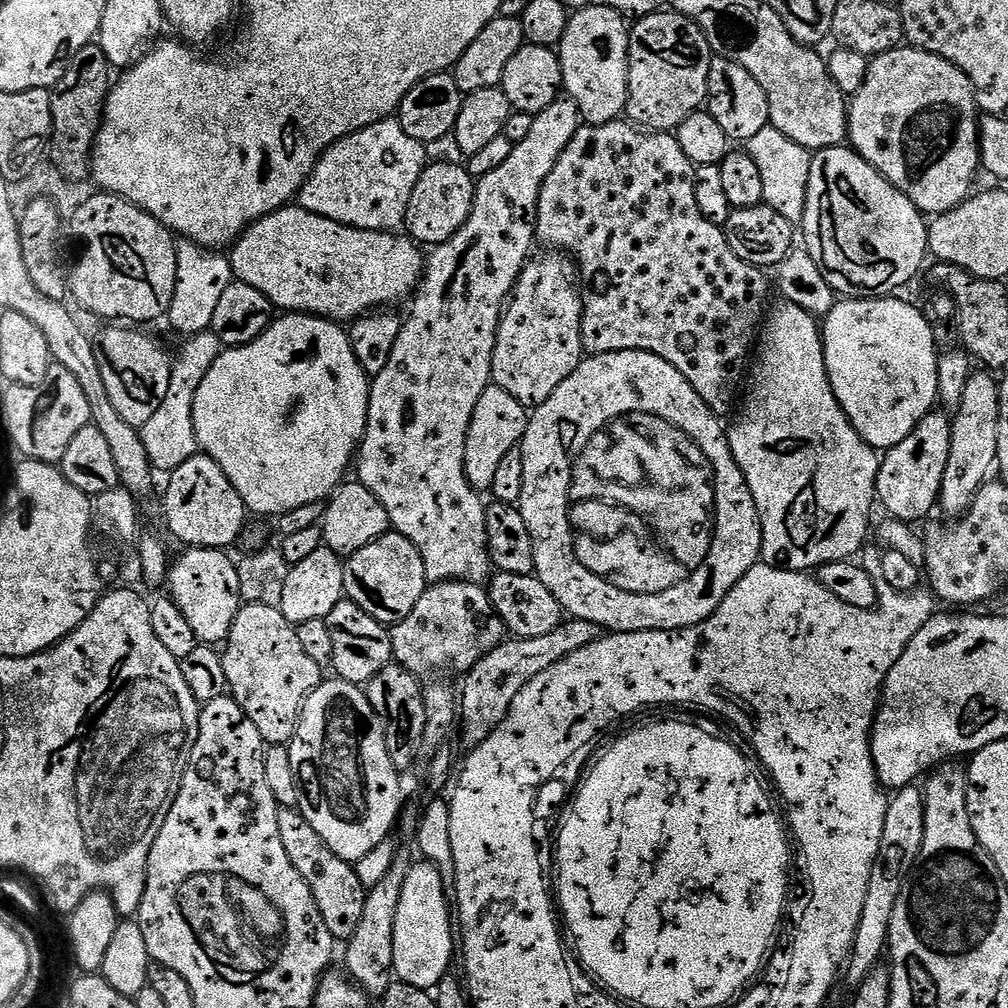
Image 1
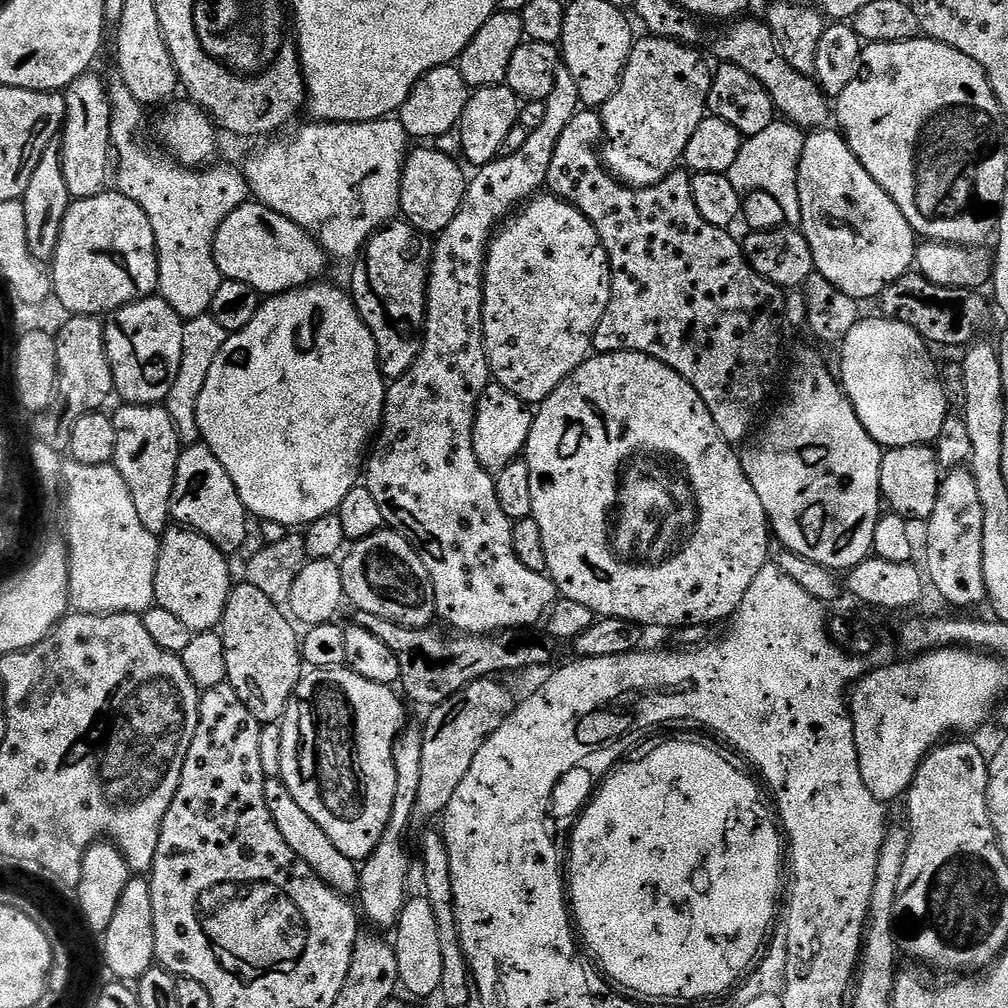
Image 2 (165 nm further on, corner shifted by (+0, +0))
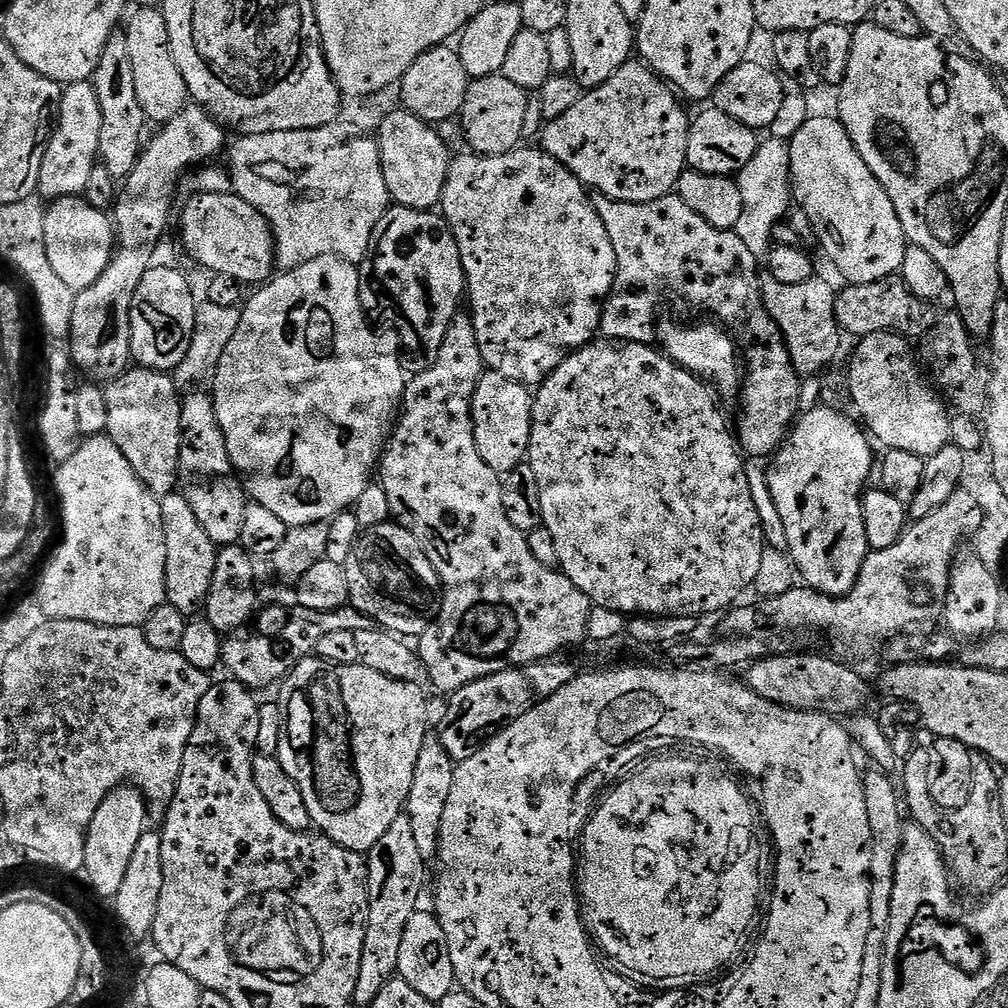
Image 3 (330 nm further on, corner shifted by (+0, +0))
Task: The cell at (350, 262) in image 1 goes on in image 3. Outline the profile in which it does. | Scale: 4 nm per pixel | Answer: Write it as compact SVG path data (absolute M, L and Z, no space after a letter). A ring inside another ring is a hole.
M232 192L228 193L202 193L200 195L193 195L190 202L184 208L184 213L180 216L180 236L184 239L184 248L201 264L204 268L209 268L209 273L221 276L227 274L230 278L234 278L241 286L260 286L265 283L273 275L274 261L276 258L276 241L272 238L272 227L266 222L266 218L255 208L250 206L250 202L246 202L243 198Z

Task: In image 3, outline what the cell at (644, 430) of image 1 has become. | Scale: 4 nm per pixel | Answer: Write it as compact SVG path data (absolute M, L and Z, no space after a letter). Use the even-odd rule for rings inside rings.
M585 344L567 356L558 366L558 370L550 373L543 384L535 389L526 462L530 470L534 470L538 490L542 493L542 526L550 530L554 537L560 563L559 571L570 578L570 582L574 582L574 586L578 586L578 590L582 590L582 594L586 594L595 607L609 608L625 614L703 618L711 612L720 614L731 609L741 599L739 596L755 585L758 566L762 566L762 554L766 547L762 522L758 518L754 498L750 498L750 482L746 482L744 469L745 457L738 447L737 437L729 421L728 424L724 421L719 406L721 407L709 385L668 359L663 351L646 344Z

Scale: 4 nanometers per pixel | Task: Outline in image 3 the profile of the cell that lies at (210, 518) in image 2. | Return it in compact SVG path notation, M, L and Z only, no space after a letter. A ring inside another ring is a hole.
M204 390L189 391L189 396L185 395L182 400L179 477L182 494L190 502L190 510L198 514L198 522L202 522L202 530L206 530L210 542L218 546L240 544L243 518L250 500L241 477L230 462L226 434L222 434L222 426L218 426L211 395L200 391Z

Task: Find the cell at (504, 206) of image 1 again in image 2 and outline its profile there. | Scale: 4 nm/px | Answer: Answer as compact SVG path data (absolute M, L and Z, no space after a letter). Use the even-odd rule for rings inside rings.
M563 66L554 74L554 90L550 90L548 99L544 101L546 115L538 126L538 130L528 133L526 143L518 151L509 156L497 156L488 164L481 164L475 169L476 177L468 180L468 189L462 198L462 206L458 214L454 214L454 222L446 226L435 237L432 245L432 265L428 268L428 290L424 298L424 334L420 345L420 357L414 362L414 366L402 378L391 381L387 385L384 393L384 419L380 425L380 431L374 440L374 447L366 460L366 486L370 494L374 494L374 502L378 502L378 510L382 510L382 518L385 525L391 531L397 532L422 558L426 570L432 579L432 589L434 590L434 602L436 603L436 615L442 621L449 624L449 629L465 636L486 636L489 634L499 634L508 628L531 629L532 624L536 624L545 619L548 609L556 603L558 593L547 575L526 570L522 562L518 562L518 556L514 554L512 546L512 525L513 521L502 514L502 505L498 503L496 493L496 482L493 473L485 470L478 462L478 454L474 454L474 418L476 417L476 407L480 401L480 396L486 390L490 382L488 371L488 356L484 353L484 327L482 326L482 306L484 305L484 263L488 257L488 243L491 242L494 233L500 225L520 207L526 200L531 200L547 185L550 174L550 162L554 159L554 146L558 146L558 138L562 138L562 130L570 126L570 118L574 118L577 112L581 111L582 105L578 98L578 86L574 83L574 77L570 75L570 70Z

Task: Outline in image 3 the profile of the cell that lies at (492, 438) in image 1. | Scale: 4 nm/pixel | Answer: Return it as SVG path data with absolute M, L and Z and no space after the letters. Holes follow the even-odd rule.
M485 371L478 382L472 395L474 442L478 446L478 454L482 454L482 462L486 462L490 470L503 474L527 461L533 399L533 393L525 385L502 378L502 374L497 372Z

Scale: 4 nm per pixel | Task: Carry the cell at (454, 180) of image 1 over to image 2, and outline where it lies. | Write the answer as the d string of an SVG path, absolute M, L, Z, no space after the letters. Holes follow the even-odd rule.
M416 146L408 153L407 160L404 161L402 170L402 180L400 182L400 212L407 223L414 225L419 232L425 234L438 234L454 222L454 214L462 206L462 198L468 189L468 180L464 172L460 169L462 166L460 160L446 158L446 154L439 152L435 146Z

